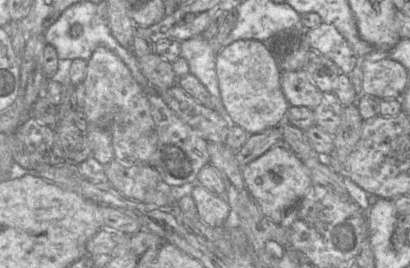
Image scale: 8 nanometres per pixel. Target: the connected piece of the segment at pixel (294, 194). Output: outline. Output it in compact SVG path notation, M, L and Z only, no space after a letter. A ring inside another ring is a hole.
M279 144L242 168L242 176L250 195L262 213L280 224L286 213L294 207L313 185L310 172L303 161L284 144Z

